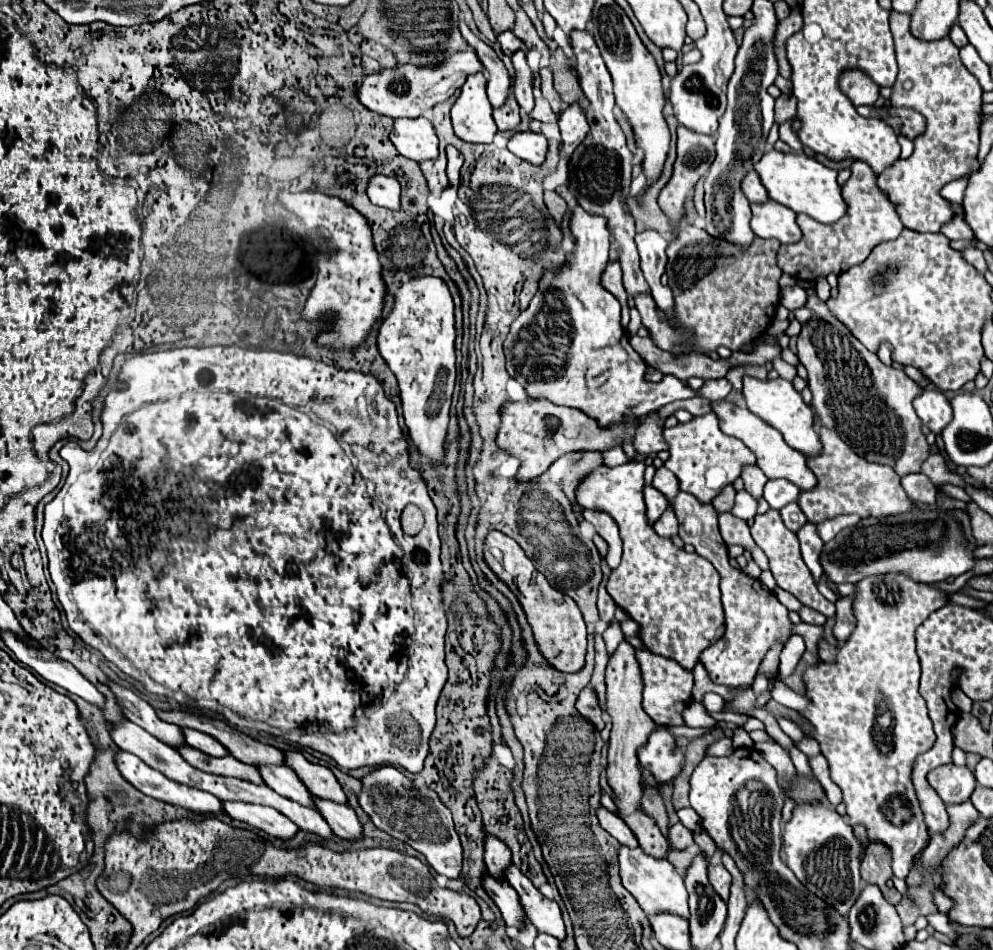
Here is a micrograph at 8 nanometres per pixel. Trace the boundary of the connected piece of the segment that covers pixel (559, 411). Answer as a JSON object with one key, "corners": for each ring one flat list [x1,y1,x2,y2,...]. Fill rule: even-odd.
{"corners":[[530,398,524,402,504,402,504,410,500,410,500,430,496,436,496,446,520,460,520,468,514,478,518,482,532,482,540,478,554,460,568,452,588,452,622,446,622,442,630,436,634,436,634,446,644,456,668,450,668,444,658,430,662,430,662,424,656,418,656,412,648,414,642,422,634,422,632,426,614,426,610,430,604,430,580,410,556,406,546,398]]}

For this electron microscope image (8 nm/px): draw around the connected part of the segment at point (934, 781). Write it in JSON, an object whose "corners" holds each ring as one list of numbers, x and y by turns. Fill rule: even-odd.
{"corners":[[944,764,934,768,928,774,930,786,938,792,944,804,958,804,966,802,976,788,976,778,966,766]]}

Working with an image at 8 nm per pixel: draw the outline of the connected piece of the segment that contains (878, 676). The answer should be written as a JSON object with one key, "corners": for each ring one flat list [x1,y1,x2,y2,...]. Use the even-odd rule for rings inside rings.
{"corners":[[898,572,864,578,854,586,852,612,856,616,856,628,838,648,832,664,818,662,804,670,802,682,806,686,804,696,808,698,808,706,798,714,812,726,810,736,820,744,820,752,830,766,830,778,844,794,848,822,864,826,870,840,888,846,894,876,906,878,912,858,930,838,910,772,916,756,934,746,932,720,918,692,920,660,914,634,934,610,948,604,948,594,934,584,914,582],[880,582,890,584,892,604,878,598],[880,702,888,704,892,716,884,730,878,724],[894,796,898,796,898,826,886,818,886,804]]}

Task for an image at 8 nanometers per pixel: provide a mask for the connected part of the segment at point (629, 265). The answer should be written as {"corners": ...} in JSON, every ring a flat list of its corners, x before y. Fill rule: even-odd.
{"corners":[[588,30,572,32,572,50,576,56,576,68,580,74,580,86,590,100,590,108,586,110,586,118,590,124,590,132,584,142,574,150,568,172,570,172,570,190,580,206,592,214,604,214,608,218,608,228,616,238,616,244,622,248,620,264,622,264,622,284,630,296,650,294,648,284,640,272,638,252,634,244,634,220,628,214,626,198,630,196,630,172,632,172,632,152,626,146,626,138,614,120,614,94,612,94,612,78,608,68,598,52,598,46]]}

